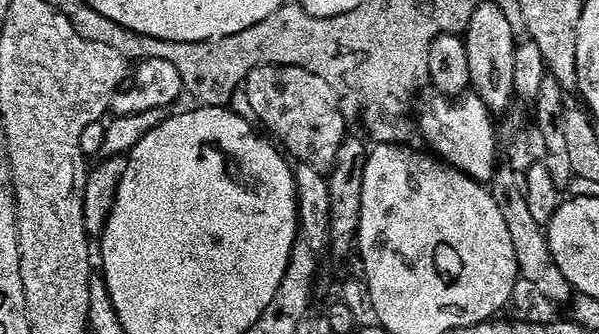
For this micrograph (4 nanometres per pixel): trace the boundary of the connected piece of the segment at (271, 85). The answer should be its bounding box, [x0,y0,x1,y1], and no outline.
[243,65,348,174]

